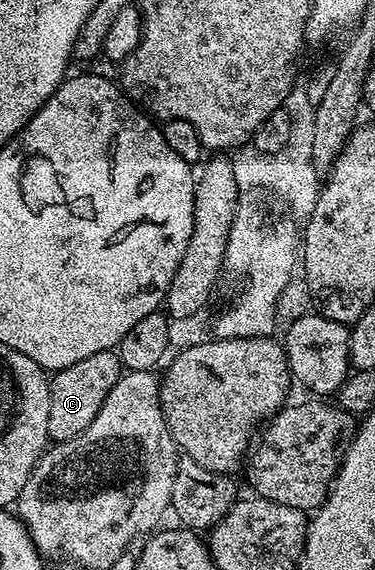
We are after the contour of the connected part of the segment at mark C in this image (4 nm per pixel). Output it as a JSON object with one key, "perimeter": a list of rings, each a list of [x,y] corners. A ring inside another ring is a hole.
{"perimeter":[[[115,350],[89,354],[89,358],[81,358],[81,362],[73,362],[73,366],[58,369],[50,377],[48,441],[62,442],[77,438],[77,434],[81,434],[85,426],[89,426],[89,422],[97,418],[97,410],[101,410],[109,390],[117,386],[124,371],[118,351]]]}

